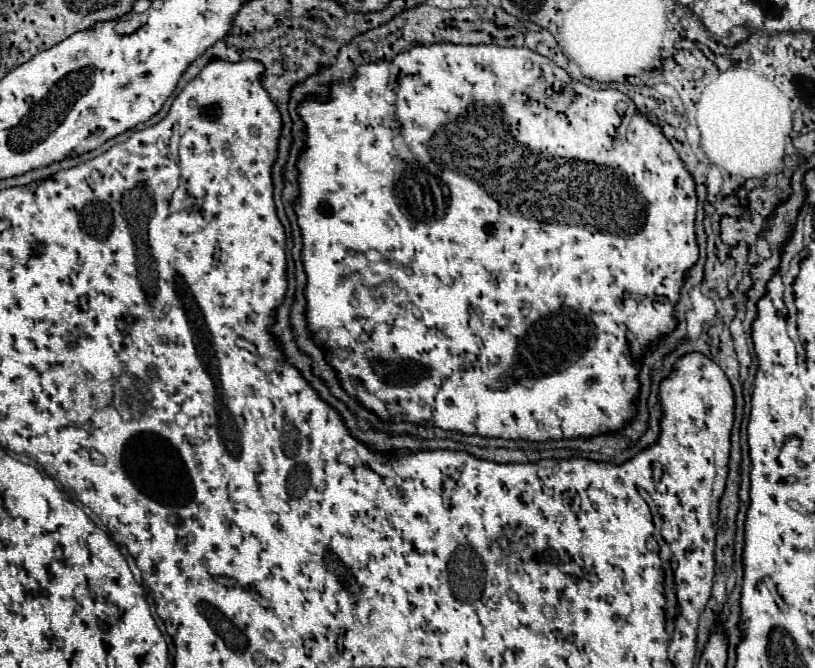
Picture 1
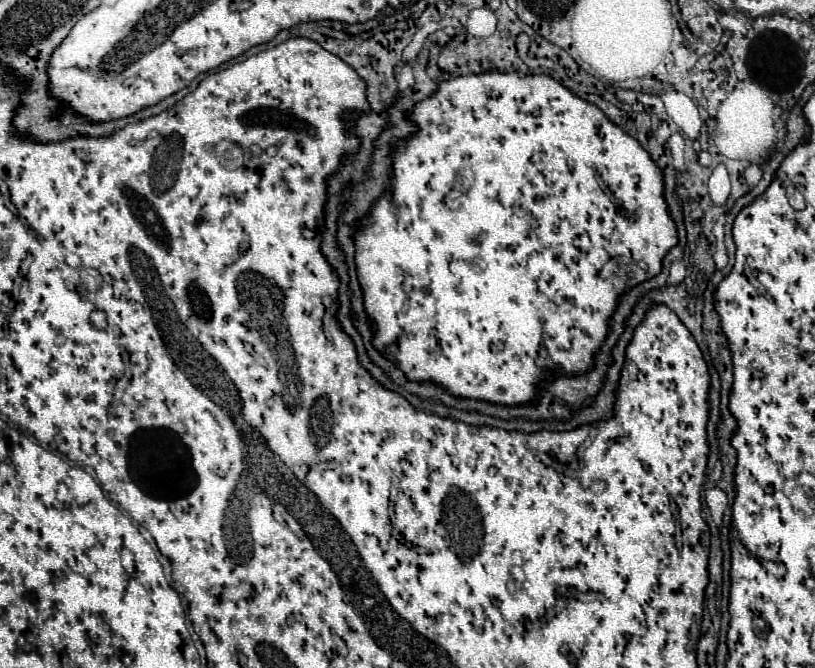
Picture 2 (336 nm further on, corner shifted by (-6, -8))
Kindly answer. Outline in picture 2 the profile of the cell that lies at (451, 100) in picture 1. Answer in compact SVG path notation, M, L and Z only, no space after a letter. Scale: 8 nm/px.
M516 72L460 76L442 82L436 96L420 102L408 116L420 126L420 132L396 144L392 154L394 184L374 204L372 216L362 220L362 228L354 236L364 306L374 322L374 346L386 358L396 360L410 380L434 380L454 396L480 398L506 406L534 400L536 384L540 380L552 380L554 370L566 376L588 372L592 368L592 356L608 334L608 322L616 310L618 296L656 276L664 254L678 244L676 224L664 202L662 170L652 162L648 152L632 136L612 124L600 108L580 100L550 76L520 76Z

